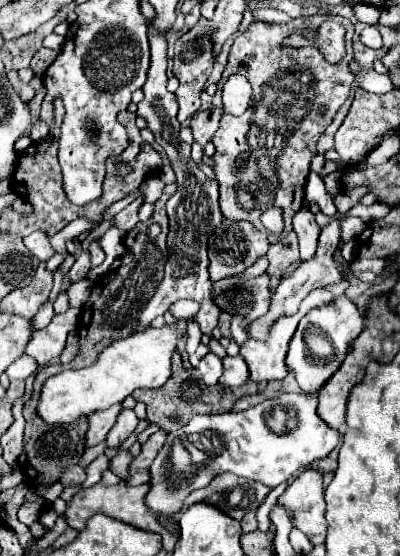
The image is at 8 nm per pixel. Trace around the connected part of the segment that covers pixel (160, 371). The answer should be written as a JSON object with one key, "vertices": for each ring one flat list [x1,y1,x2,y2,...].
{"vertices":[[178,320,162,328,144,328,132,332,128,338,112,342,102,350,98,360,90,368,82,370,64,370,56,376,50,376,44,382,38,414,48,424,70,424,80,416,88,416,94,410,110,408,116,402,122,402,136,388,158,388,170,378,170,358,178,348,180,340,188,340,186,332,180,332]]}

